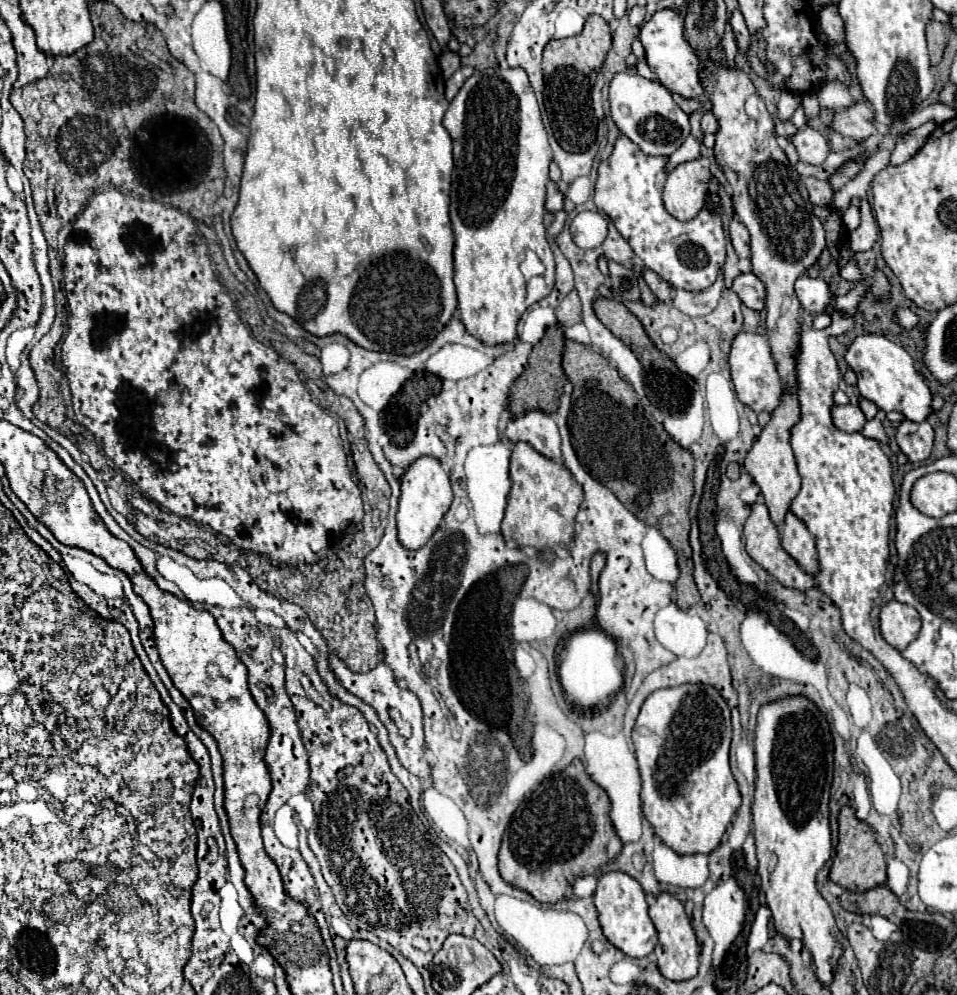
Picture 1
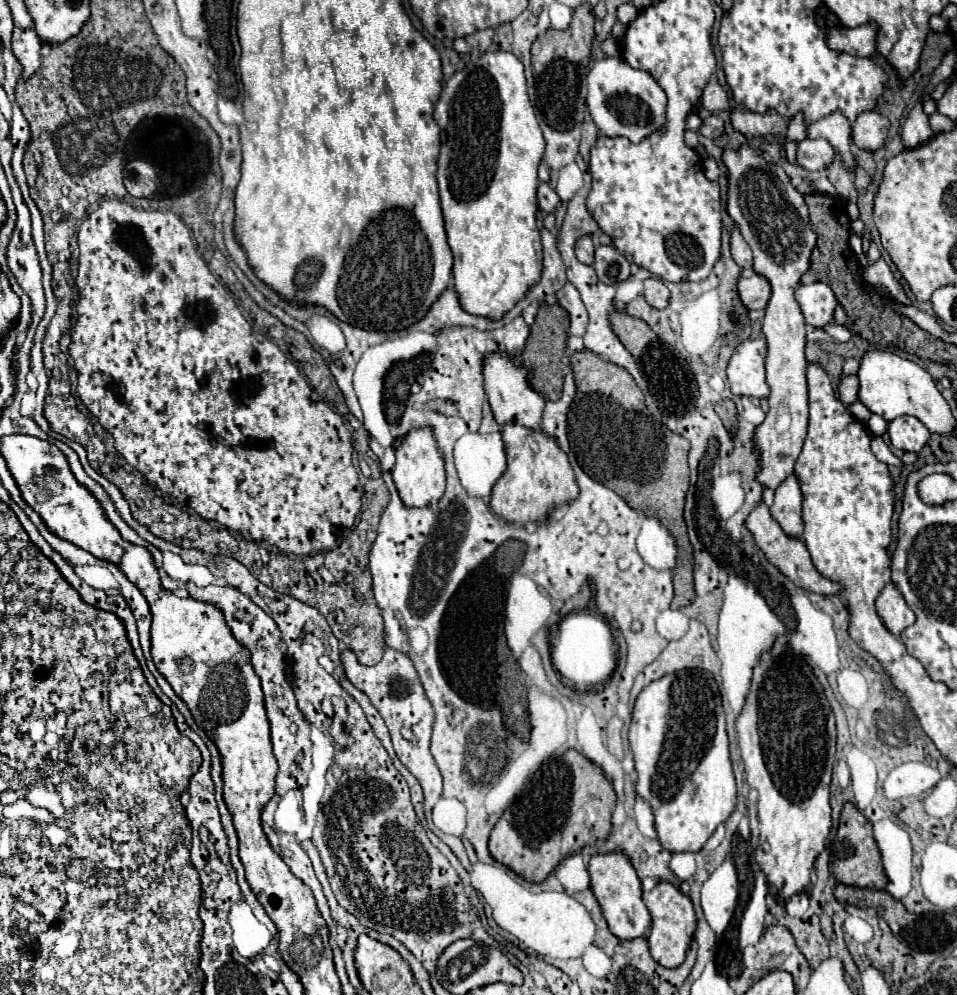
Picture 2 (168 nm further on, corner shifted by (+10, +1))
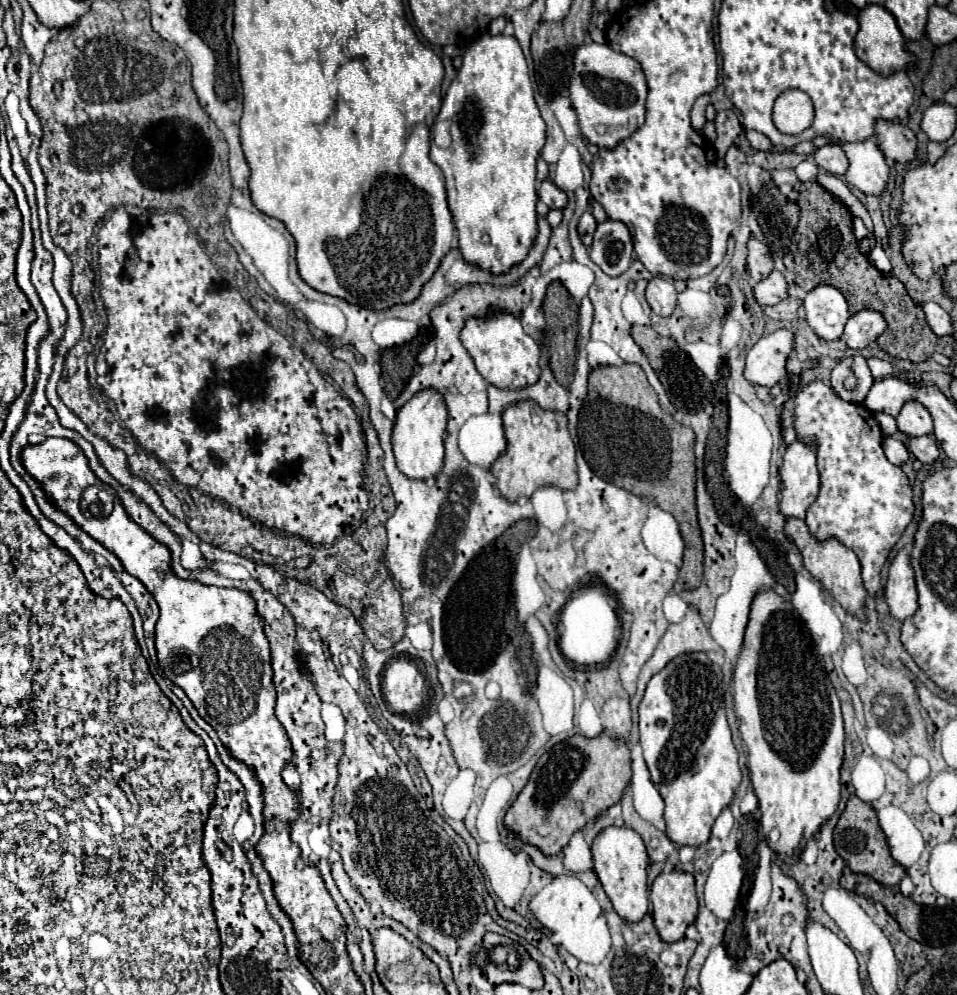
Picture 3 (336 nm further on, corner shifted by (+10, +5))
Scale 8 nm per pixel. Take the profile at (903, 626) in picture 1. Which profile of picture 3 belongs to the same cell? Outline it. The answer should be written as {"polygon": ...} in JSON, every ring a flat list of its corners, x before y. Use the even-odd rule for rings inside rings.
{"polygon":[[902,548,890,566,890,576,886,584,886,602,890,612,898,620,906,620,916,612,918,606,918,592,914,570,910,564,910,552]]}

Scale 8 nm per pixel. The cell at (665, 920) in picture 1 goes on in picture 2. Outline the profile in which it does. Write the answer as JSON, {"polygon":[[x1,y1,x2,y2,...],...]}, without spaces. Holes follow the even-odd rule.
{"polygon":[[660,882,654,886,654,890,644,892,644,904,648,906,652,916,652,928,648,936,652,958,664,968,678,968,686,958,696,928,696,914,690,898,686,894,680,894,680,890,670,882]]}

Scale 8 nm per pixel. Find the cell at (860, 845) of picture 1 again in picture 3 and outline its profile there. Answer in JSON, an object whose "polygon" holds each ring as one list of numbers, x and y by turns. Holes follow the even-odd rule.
{"polygon":[[850,796,846,810,842,812,842,816,834,828,834,844,836,844,836,852,846,860,846,864,850,866,852,872,868,874,884,886,896,886,906,876,906,868,902,864,898,864,890,854,890,846,878,824,878,816,876,816,874,808,866,802,862,802,858,796]]}

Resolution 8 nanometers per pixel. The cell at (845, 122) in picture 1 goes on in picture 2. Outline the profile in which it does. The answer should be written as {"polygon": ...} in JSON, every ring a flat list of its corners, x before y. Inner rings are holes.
{"polygon":[[860,112,856,122,854,122,854,128,852,128,852,142,856,148,862,148,862,150,878,150,882,148,882,142,888,134,888,120,884,116,880,116,878,112]]}

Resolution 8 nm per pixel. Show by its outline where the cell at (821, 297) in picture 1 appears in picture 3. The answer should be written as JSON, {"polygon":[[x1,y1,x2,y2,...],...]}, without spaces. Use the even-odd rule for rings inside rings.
{"polygon":[[816,286,804,298,806,320,822,340,840,340,850,316,844,296,834,286]]}

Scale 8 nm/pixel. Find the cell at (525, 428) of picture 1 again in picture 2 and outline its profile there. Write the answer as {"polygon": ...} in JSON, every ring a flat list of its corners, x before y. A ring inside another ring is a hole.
{"polygon":[[492,354,484,358,484,388,494,412,494,420,504,424,520,424,530,430,540,430,542,412,544,412,544,398,528,386,528,370,524,370,516,360,508,358,506,354]]}

